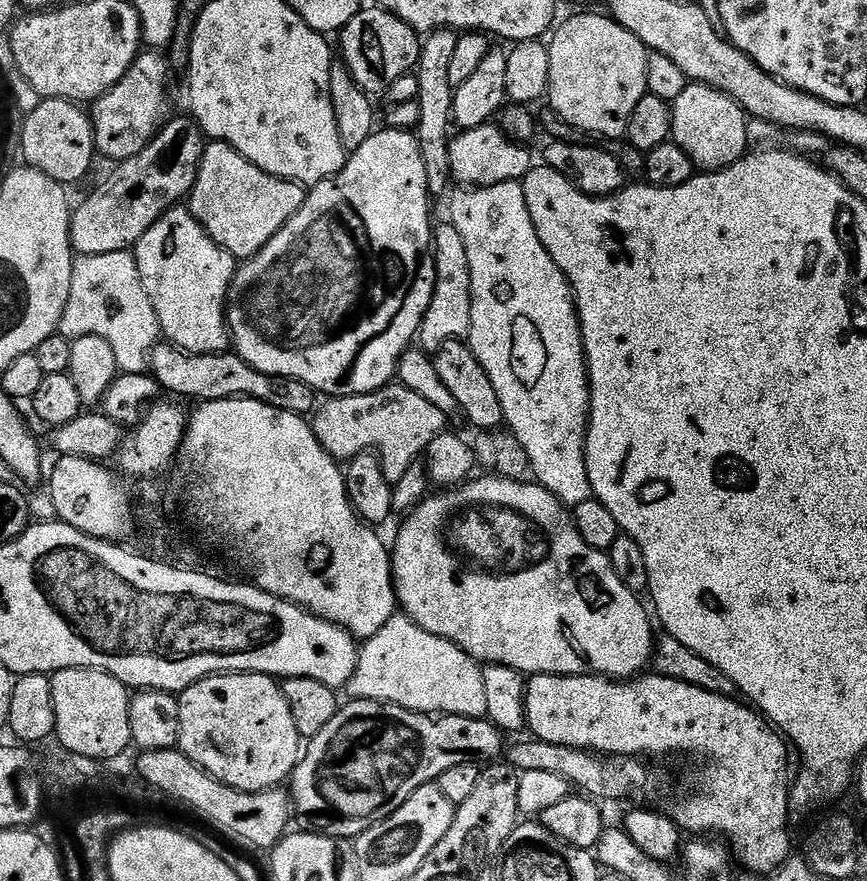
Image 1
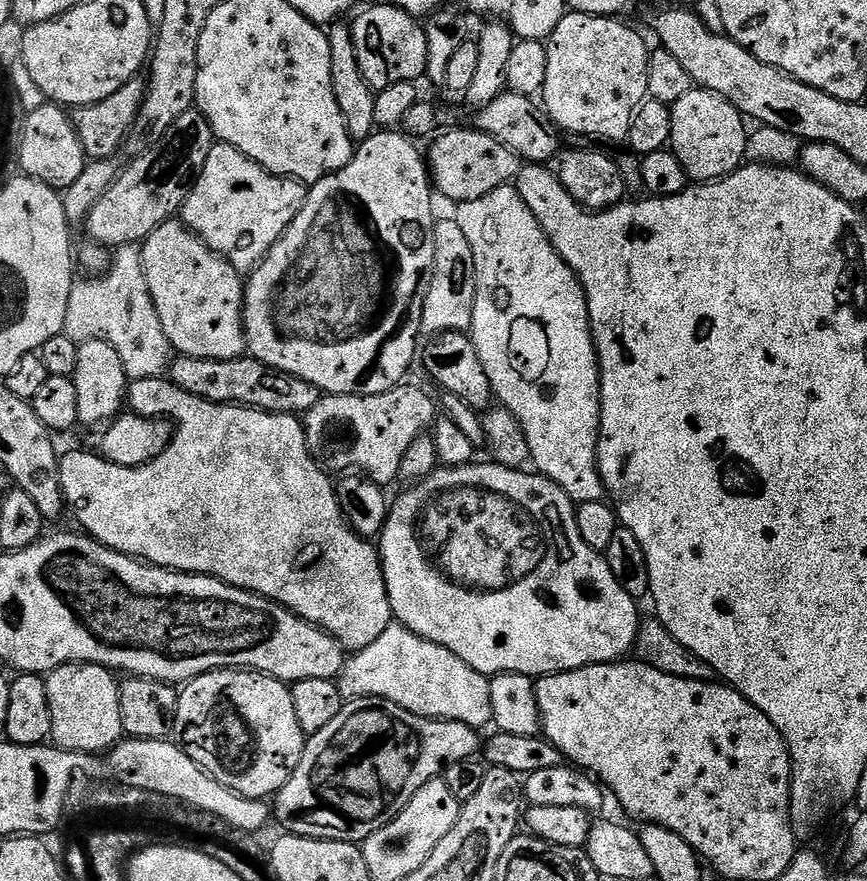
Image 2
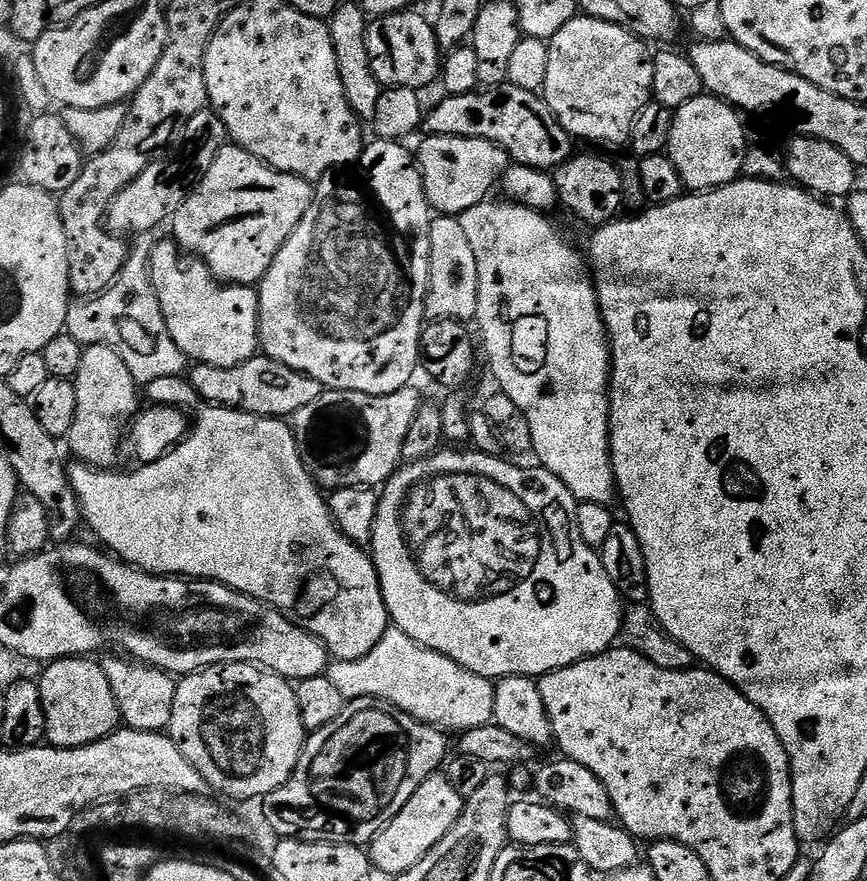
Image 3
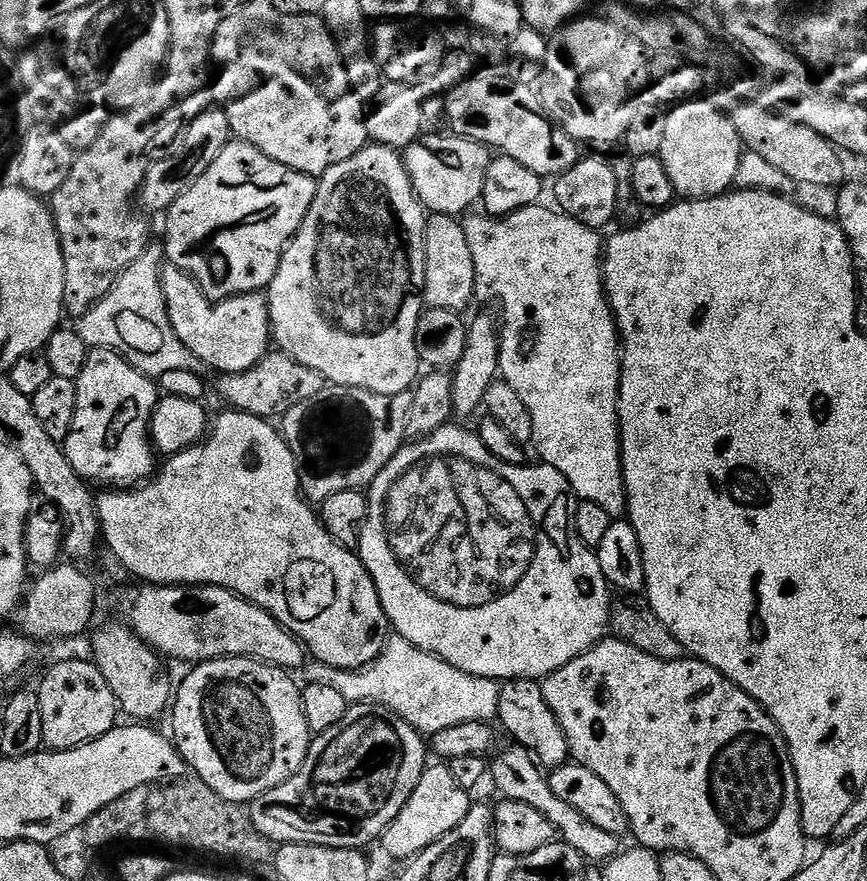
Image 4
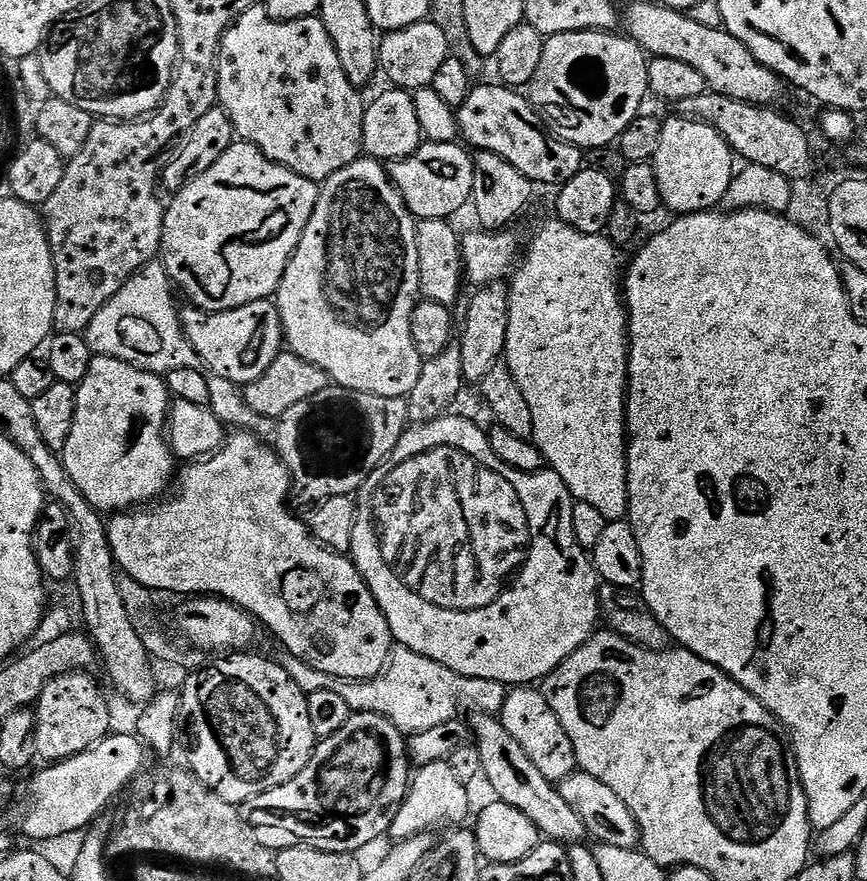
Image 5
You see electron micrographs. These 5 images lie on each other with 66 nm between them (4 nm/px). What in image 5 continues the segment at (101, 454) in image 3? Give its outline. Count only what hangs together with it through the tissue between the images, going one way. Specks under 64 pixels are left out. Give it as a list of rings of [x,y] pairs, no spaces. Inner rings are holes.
[[[93,355],[92,361],[90,362],[90,370],[86,370],[86,378],[76,388],[74,427],[70,430],[70,438],[64,447],[62,459],[66,474],[72,479],[74,486],[78,486],[78,490],[84,495],[86,500],[90,502],[90,506],[96,508],[97,512],[101,514],[115,514],[121,510],[135,510],[147,505],[149,502],[155,501],[157,498],[163,497],[165,493],[169,491],[168,483],[170,483],[171,480],[173,483],[174,477],[178,472],[178,461],[172,454],[172,447],[168,444],[168,437],[166,435],[169,407],[170,393],[163,375],[155,372],[147,372],[138,366],[134,366],[130,362],[122,362],[118,358]]]

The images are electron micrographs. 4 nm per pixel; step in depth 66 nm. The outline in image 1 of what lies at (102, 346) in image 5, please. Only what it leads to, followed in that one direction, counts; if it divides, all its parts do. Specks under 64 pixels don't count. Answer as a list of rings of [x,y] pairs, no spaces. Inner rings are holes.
[[[131,251],[105,256],[77,255],[73,259],[70,298],[58,332],[70,341],[87,336],[106,338],[121,373],[149,371],[152,348],[161,343],[162,333],[154,306],[150,306],[150,298],[142,286],[138,262]]]

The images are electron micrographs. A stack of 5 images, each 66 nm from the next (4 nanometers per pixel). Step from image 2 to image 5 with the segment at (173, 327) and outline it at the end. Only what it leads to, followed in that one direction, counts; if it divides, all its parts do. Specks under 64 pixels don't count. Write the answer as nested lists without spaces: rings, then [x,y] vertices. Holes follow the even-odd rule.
[[[271,299],[250,302],[246,306],[238,306],[225,312],[203,312],[198,307],[188,306],[180,313],[180,325],[184,327],[190,346],[194,346],[201,365],[207,371],[218,374],[218,378],[230,378],[230,382],[241,386],[262,378],[262,374],[270,370],[270,362],[280,356],[286,344],[282,318]]]

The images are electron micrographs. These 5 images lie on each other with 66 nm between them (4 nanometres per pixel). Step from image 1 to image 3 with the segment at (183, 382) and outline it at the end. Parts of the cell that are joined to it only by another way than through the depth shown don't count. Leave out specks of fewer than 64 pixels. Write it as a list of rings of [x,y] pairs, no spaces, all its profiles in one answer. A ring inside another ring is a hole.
[[[263,354],[254,355],[246,362],[242,362],[238,366],[230,366],[229,368],[210,366],[209,364],[196,364],[191,369],[191,372],[190,379],[196,395],[205,405],[237,408],[240,412],[249,412],[259,416],[291,418],[298,410],[302,410],[302,406],[310,406],[310,402],[314,402],[314,398],[318,398],[326,390],[314,378],[310,378],[298,370],[290,370],[290,366],[286,366],[282,362],[278,362],[274,358]]]

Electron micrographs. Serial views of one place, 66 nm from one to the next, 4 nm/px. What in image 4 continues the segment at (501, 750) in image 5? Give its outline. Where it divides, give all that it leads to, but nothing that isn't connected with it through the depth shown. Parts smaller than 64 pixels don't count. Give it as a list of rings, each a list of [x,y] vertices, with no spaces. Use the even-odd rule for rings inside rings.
[[[519,746],[511,747],[505,752],[497,751],[495,753],[496,761],[493,759],[490,764],[490,784],[492,780],[493,786],[501,792],[499,795],[503,799],[526,802],[526,806],[534,806],[534,810],[541,812],[552,823],[555,835],[563,843],[578,850],[578,854],[583,856],[585,861],[607,862],[621,851],[622,844],[618,837],[609,834],[607,830],[594,826],[594,822],[588,821],[583,814],[578,814],[578,810],[574,810],[574,806],[569,806],[567,802],[562,802],[562,798],[554,795],[554,790],[550,790],[548,785],[547,775],[526,749]]]

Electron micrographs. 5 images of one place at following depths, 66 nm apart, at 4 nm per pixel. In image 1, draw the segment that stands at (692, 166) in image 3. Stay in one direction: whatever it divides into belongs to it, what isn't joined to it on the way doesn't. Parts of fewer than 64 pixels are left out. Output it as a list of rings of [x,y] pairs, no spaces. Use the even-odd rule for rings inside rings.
[[[689,83],[686,90],[672,105],[672,135],[686,154],[694,161],[701,173],[720,172],[741,160],[749,151],[749,117],[743,108],[726,95],[712,88],[709,84]]]

